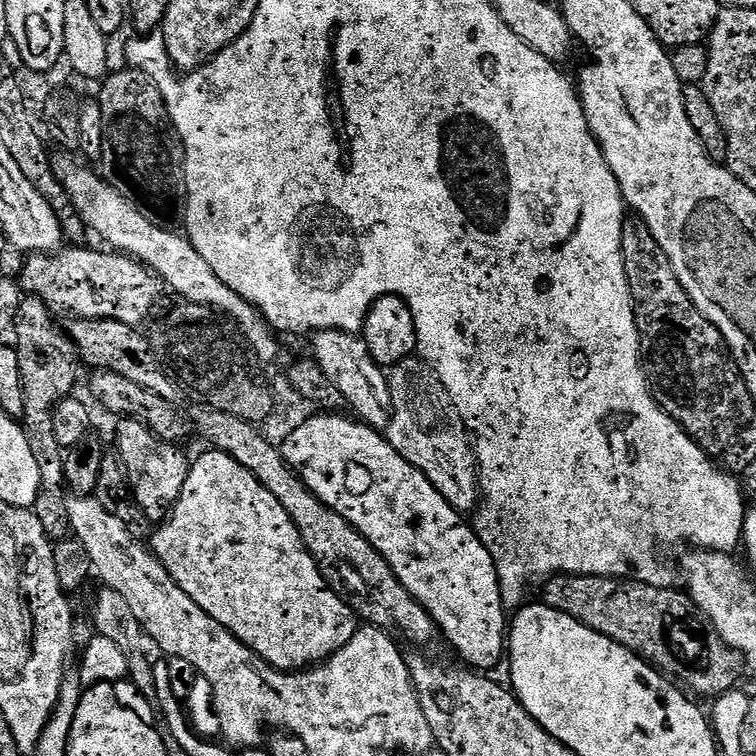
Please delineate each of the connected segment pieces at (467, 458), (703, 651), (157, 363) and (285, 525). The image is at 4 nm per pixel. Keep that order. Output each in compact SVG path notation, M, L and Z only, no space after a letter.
M415 355L395 364L387 373L392 391L392 421L386 429L386 439L454 506L457 512L468 514L478 504L478 465L474 441L462 422L442 378L425 360Z
M564 574L556 582L561 612L626 646L653 668L659 668L669 677L689 684L700 695L715 698L733 691L739 685L736 683L740 680L740 672L745 671L740 653L722 639L708 621L707 614L694 603L687 591L676 586L659 588L619 576Z
M72 318L69 321L66 324L68 337L75 342L83 363L87 367L89 364L89 369L117 372L122 374L122 378L130 378L130 382L138 382L138 386L146 386L146 390L154 390L154 394L166 398L171 404L181 403L181 385L166 371L151 339L145 333L143 336L139 327L117 320Z
M207 451L191 461L189 477L182 486L181 496L177 498L176 507L172 509L171 516L155 529L150 540L151 551L160 559L162 566L170 574L170 578L174 578L174 582L178 582L178 586L182 586L182 590L186 590L186 594L190 594L190 598L194 598L194 602L198 602L198 606L202 606L202 610L206 610L206 614L210 614L210 618L214 618L214 622L226 626L226 630L230 630L230 634L237 636L264 663L271 664L277 670L304 670L327 660L338 650L342 650L342 646L346 646L346 642L350 642L350 638L354 638L358 627L358 613L355 607L324 579L320 567L316 564L316 559L308 552L303 538L300 537L300 531L294 526L294 522L282 506L282 502L278 502L278 498L274 498L274 494L270 494L270 490L266 490L266 486L262 486L260 479L250 470L246 470L246 466L242 466L234 458L227 456L225 452Z

